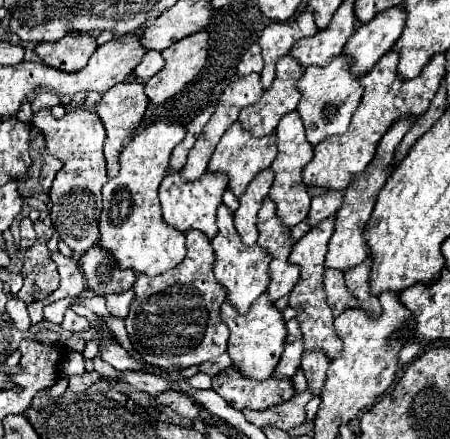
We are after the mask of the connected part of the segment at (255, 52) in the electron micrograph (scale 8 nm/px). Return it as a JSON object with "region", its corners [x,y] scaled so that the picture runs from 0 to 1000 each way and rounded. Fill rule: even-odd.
{"region":[[[571,98],[553,107],[553,116],[540,125],[527,166],[531,171],[553,171],[553,166],[580,166],[584,162],[584,134],[580,134],[580,112]]]}

